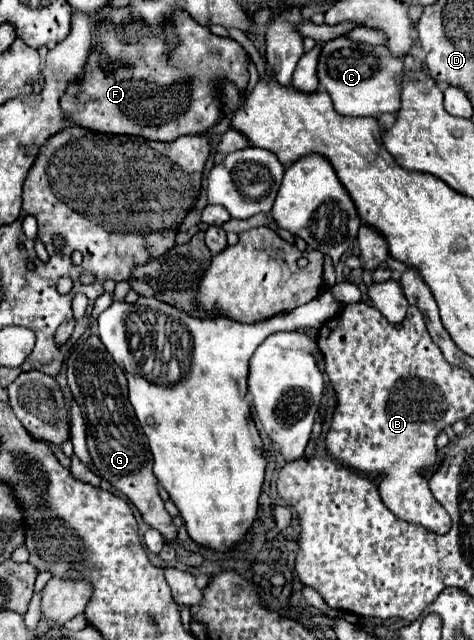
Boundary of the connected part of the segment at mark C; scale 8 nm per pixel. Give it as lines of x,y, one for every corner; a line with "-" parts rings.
335,38
321,46
317,76
323,90
333,100
333,108
343,116
379,116
399,110
399,88
403,60
393,58
385,46
357,44
347,38

